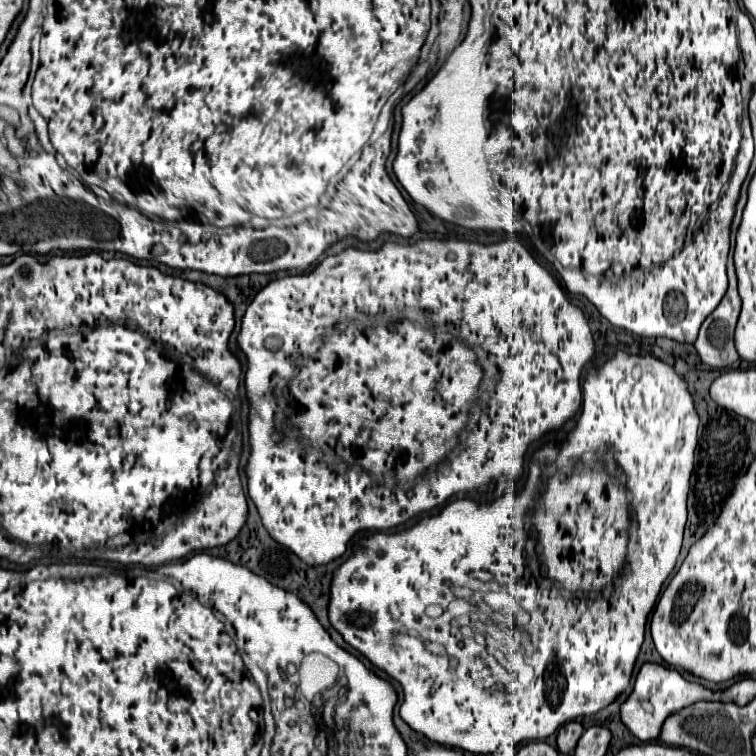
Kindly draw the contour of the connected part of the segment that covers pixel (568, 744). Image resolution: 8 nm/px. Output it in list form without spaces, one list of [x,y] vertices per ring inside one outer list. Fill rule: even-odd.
[[[568,722],[564,726],[560,726],[558,730],[558,736],[556,736],[556,744],[558,744],[558,750],[564,752],[564,754],[570,754],[578,742],[578,738],[582,736],[582,724],[580,722]]]

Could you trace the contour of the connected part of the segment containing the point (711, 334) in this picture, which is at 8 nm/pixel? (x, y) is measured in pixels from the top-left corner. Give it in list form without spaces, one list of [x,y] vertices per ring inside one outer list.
[[[732,260],[728,262],[728,292],[718,308],[704,320],[694,348],[700,360],[712,368],[726,368],[738,360],[734,348],[734,326],[740,314],[740,296]]]

